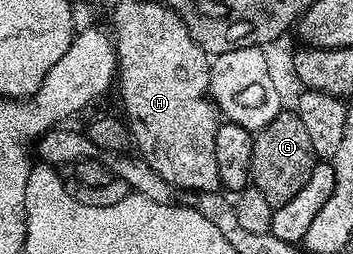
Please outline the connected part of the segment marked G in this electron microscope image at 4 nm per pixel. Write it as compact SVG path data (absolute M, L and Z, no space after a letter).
M283 109L266 127L253 135L253 152L251 153L251 169L249 178L251 186L263 193L267 205L279 208L287 205L307 180L318 163L315 148L311 146L311 137L297 116L296 110Z

